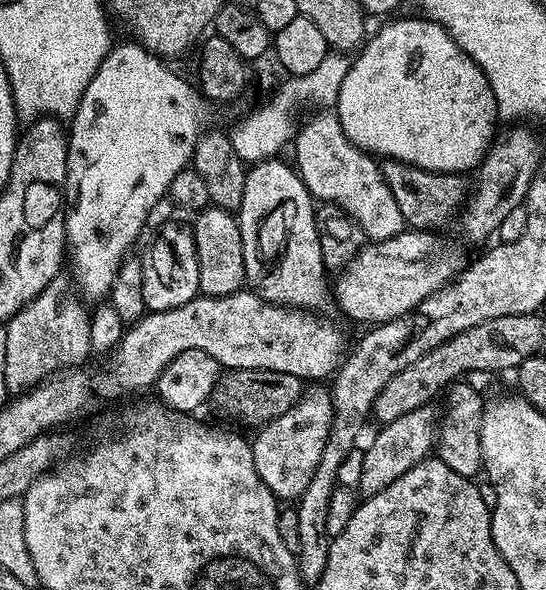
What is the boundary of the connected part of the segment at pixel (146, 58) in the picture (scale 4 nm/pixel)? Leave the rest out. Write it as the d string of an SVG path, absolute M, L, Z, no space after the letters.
M128 41L129 43L121 43L114 46L107 53L107 57L101 64L99 65L99 73L95 73L95 77L91 77L91 85L87 85L87 89L83 93L83 97L81 98L81 104L79 105L79 109L74 113L71 126L73 128L68 128L67 131L67 142L69 145L69 152L67 153L67 165L65 166L65 193L68 196L69 200L67 203L67 210L65 212L65 241L67 244L67 259L71 264L73 262L73 271L71 270L71 278L80 294L84 296L86 300L89 299L101 299L104 300L110 289L113 287L113 282L117 277L117 271L121 268L121 264L125 262L127 256L130 254L129 246L132 245L133 242L136 241L137 238L141 235L141 230L146 230L147 224L149 222L149 210L153 208L155 205L155 201L159 201L160 199L166 198L169 194L169 186L171 185L171 181L175 177L175 173L179 173L185 167L190 166L191 160L193 158L193 150L195 149L195 145L197 144L197 140L199 136L202 134L203 128L201 128L201 103L203 104L202 96L199 94L198 88L194 86L192 82L189 83L184 79L181 75L176 75L175 72L172 71L171 68L168 67L168 62L162 61L158 56L154 55L152 51L147 50L145 47L142 47L140 43L136 41Z

